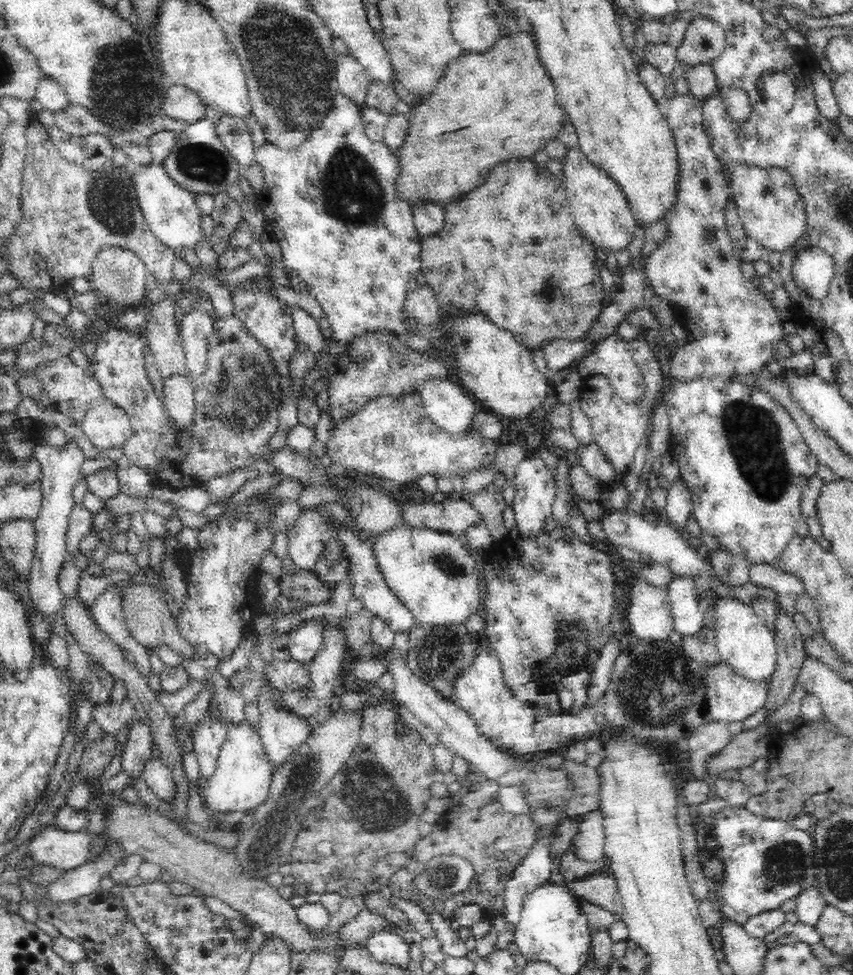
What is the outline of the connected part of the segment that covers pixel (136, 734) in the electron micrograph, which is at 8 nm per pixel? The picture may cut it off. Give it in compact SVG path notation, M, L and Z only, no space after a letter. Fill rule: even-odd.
M145 719L131 726L128 741L121 748L121 770L128 776L138 778L144 764L152 758L151 728Z

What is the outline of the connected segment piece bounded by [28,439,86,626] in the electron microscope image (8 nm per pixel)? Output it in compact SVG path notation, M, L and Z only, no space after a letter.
M71 441L64 447L48 443L37 443L33 456L42 466L43 479L41 482L42 502L38 518L35 520L37 530L37 545L33 558L33 570L28 582L28 591L33 608L53 626L58 608L64 605L66 596L58 586L58 572L69 554L66 550L66 531L71 510L75 507L72 500L73 487L82 476L81 466L86 460L82 449Z

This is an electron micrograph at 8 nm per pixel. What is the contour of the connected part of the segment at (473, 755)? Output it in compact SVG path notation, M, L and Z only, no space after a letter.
M374 643L374 650L376 656L384 657L386 659L386 672L390 672L393 676L393 683L395 684L393 696L398 705L403 705L412 714L416 715L416 718L422 722L426 727L430 728L433 732L439 736L441 740L448 748L451 748L458 756L464 760L470 762L470 766L478 774L483 773L487 776L488 780L495 780L500 787L504 786L519 786L522 790L527 792L527 798L529 805L534 808L534 816L531 816L532 820L538 824L542 824L542 828L545 830L541 835L546 834L548 828L556 827L561 820L561 813L564 815L562 806L564 806L564 798L570 794L570 786L568 786L568 777L566 777L566 771L562 769L551 769L549 766L533 765L532 761L522 763L520 759L516 759L510 756L508 753L500 750L495 744L492 744L479 730L475 724L475 720L459 706L456 706L453 699L445 699L434 691L434 687L424 683L422 679L412 671L409 664L406 661L406 656L400 655L398 649L386 648L384 650L381 646Z

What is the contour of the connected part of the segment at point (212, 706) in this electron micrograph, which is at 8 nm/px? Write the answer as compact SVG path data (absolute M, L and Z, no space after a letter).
M217 670L208 678L216 682L216 692L209 702L209 714L215 718L223 718L232 725L244 721L244 708L247 703L240 695L240 691L232 690L228 685L228 679L220 676Z

